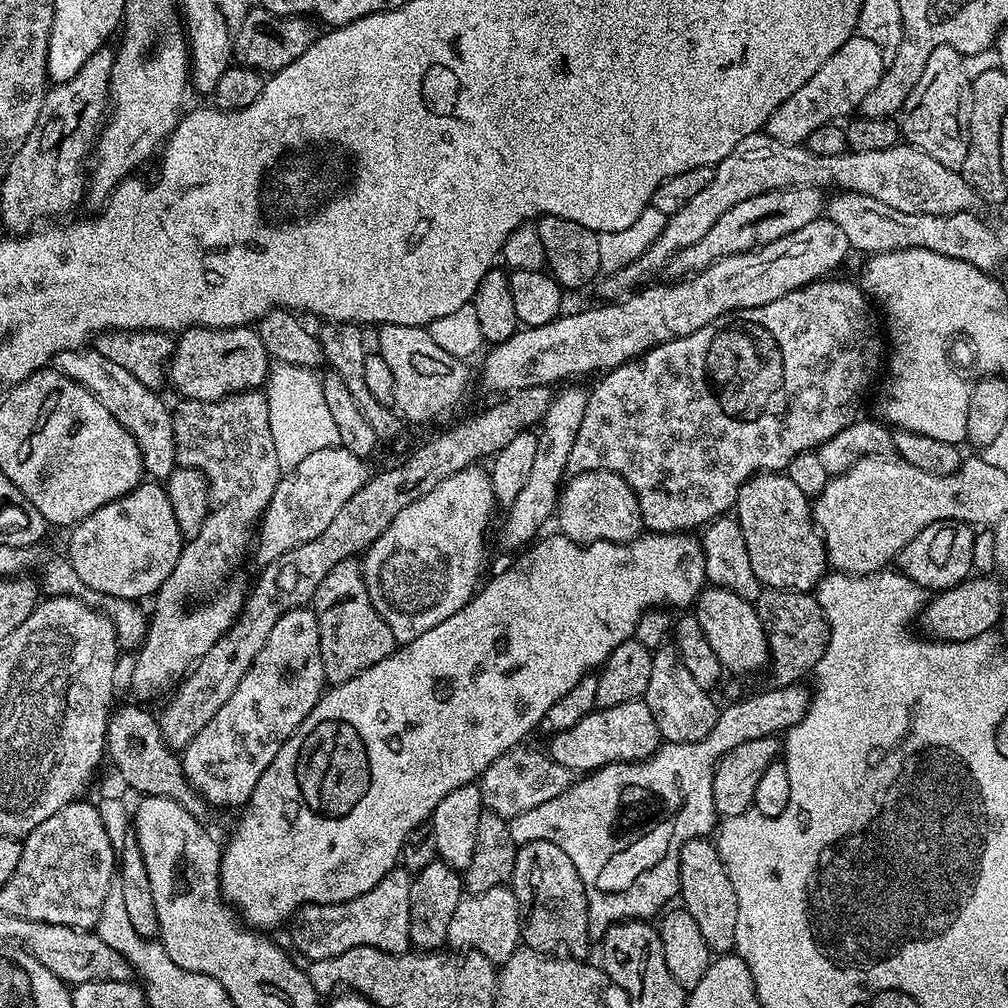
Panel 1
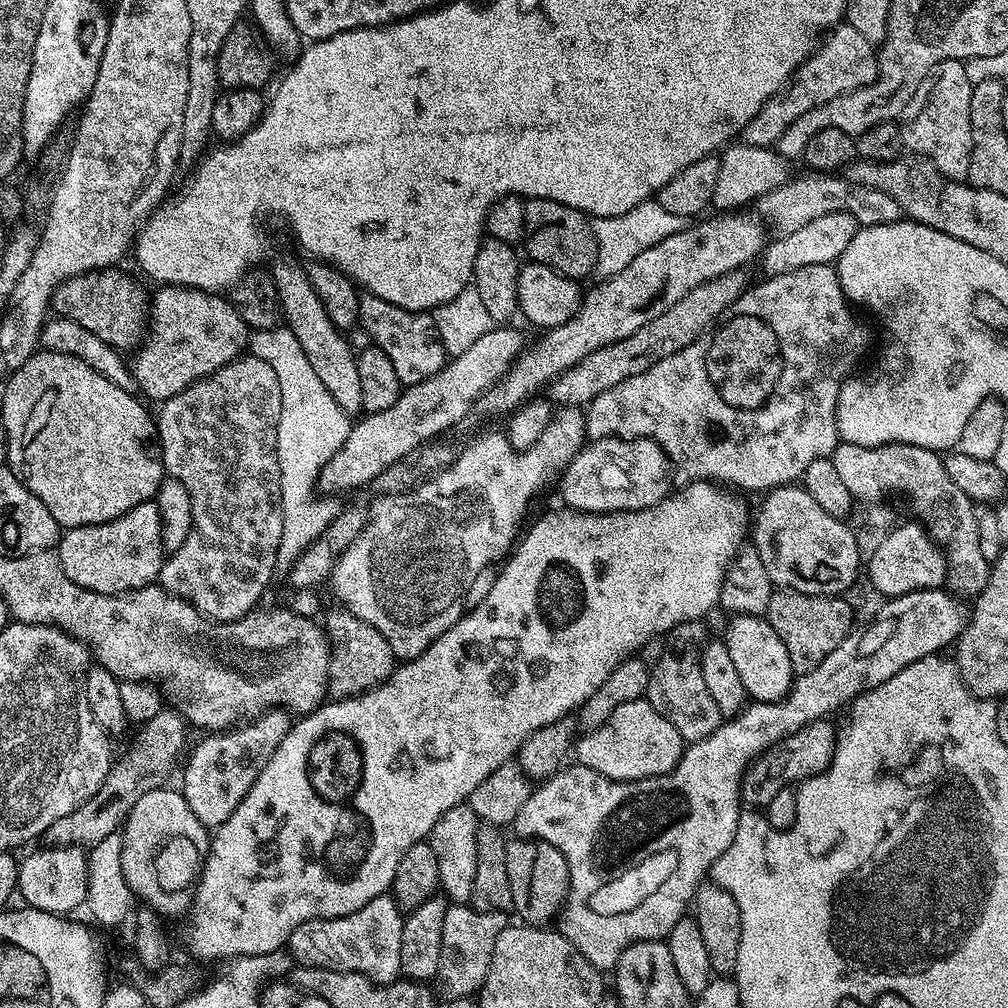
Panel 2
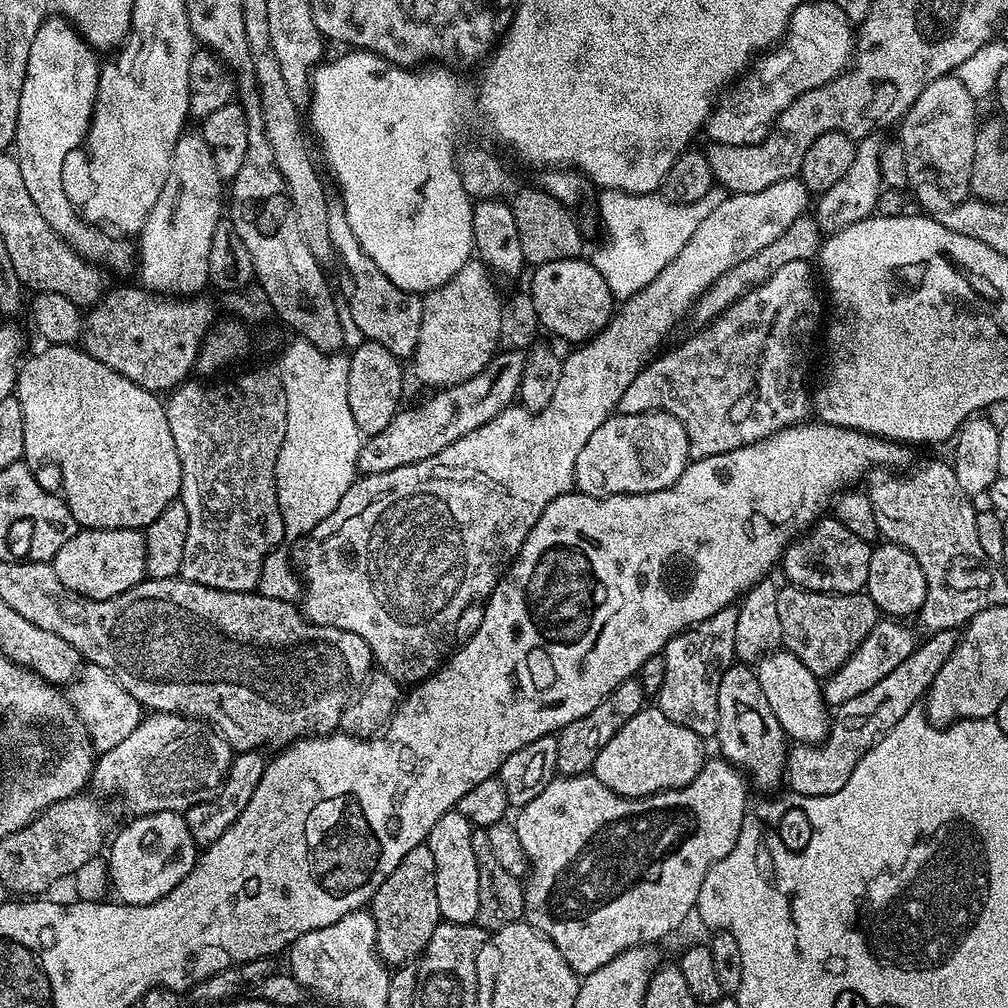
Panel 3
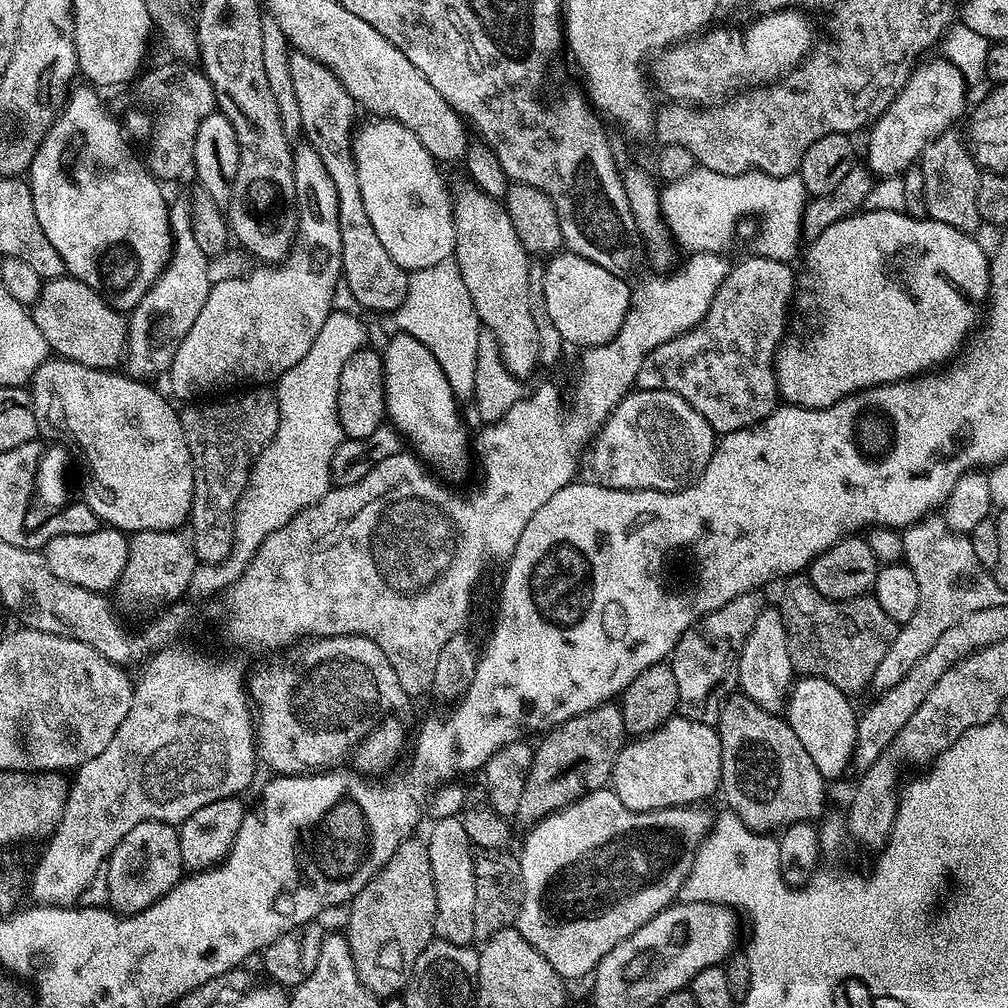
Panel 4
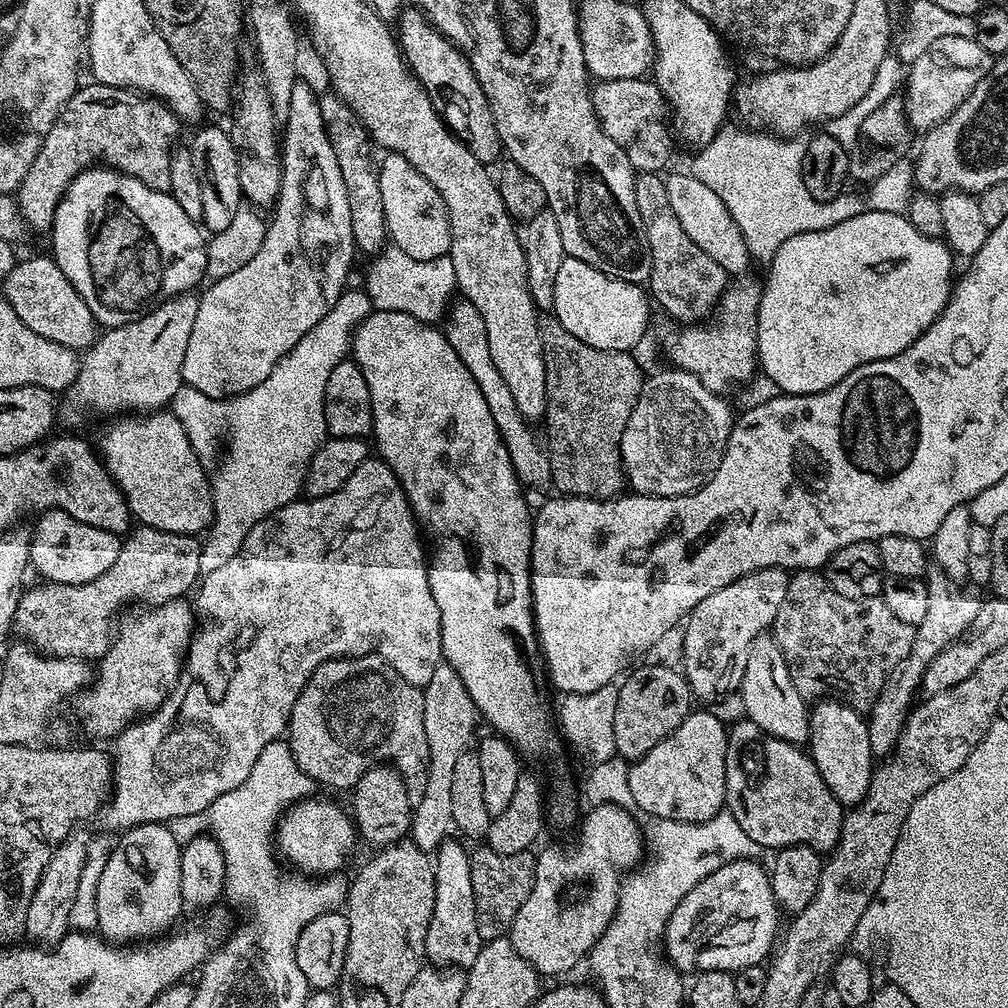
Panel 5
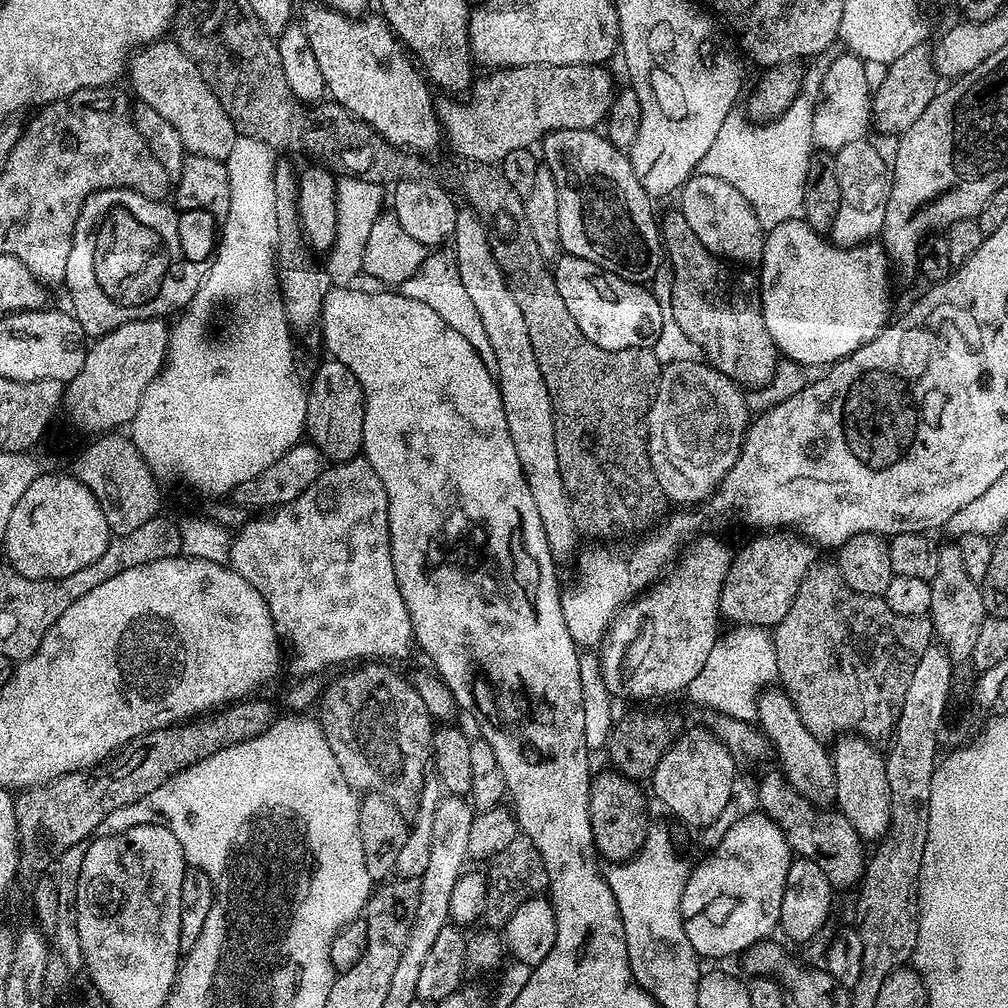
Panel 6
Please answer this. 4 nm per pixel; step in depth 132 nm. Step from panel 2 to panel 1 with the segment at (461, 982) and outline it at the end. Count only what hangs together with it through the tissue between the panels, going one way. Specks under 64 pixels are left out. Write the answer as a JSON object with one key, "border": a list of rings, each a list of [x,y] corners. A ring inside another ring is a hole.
{"border":[[[511,887],[486,890],[482,894],[465,895],[454,909],[454,918],[450,918],[447,947],[452,950],[475,950],[481,952],[486,959],[499,966],[508,961],[510,954],[516,952],[520,938],[520,911],[518,898],[514,898]]]}

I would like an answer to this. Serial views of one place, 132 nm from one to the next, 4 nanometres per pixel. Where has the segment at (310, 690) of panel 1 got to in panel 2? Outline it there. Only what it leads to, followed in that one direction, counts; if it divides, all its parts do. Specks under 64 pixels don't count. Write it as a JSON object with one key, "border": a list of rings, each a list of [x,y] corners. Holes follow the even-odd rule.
{"border":[[[269,710],[239,726],[205,735],[205,740],[198,741],[196,745],[193,743],[186,756],[188,765],[184,768],[182,791],[190,810],[194,810],[194,818],[198,818],[198,822],[202,822],[209,830],[215,830],[222,822],[226,822],[230,818],[230,814],[234,814],[234,810],[238,810],[238,806],[246,798],[250,786],[254,786],[258,774],[266,766],[266,762],[270,762],[274,750],[278,750],[282,738],[286,738],[293,723],[293,717],[287,711]]]}

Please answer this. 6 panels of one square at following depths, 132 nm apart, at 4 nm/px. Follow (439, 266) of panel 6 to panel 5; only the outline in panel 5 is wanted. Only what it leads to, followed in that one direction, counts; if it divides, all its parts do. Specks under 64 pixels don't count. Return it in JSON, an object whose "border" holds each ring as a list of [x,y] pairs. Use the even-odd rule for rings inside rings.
{"border":[[[456,298],[451,301],[450,307],[442,321],[444,337],[454,346],[454,354],[462,358],[466,370],[474,376],[478,390],[482,390],[482,398],[486,398],[486,407],[494,418],[494,426],[498,426],[500,440],[510,454],[512,469],[516,472],[516,479],[521,485],[532,488],[548,488],[552,482],[552,471],[548,461],[547,451],[536,445],[536,436],[531,432],[529,421],[518,410],[514,398],[510,394],[510,386],[502,382],[502,374],[498,374],[498,366],[494,366],[494,358],[490,358],[490,342],[486,339],[486,322],[482,322],[482,314],[466,299]]]}

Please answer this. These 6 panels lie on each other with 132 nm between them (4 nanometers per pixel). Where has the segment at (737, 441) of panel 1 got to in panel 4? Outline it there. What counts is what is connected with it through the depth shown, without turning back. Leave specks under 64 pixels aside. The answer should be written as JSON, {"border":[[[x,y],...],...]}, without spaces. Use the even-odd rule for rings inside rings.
{"border":[[[749,254],[748,257],[745,258],[741,264],[733,263],[729,272],[726,274],[726,278],[722,282],[722,286],[718,286],[718,294],[714,294],[714,302],[710,302],[710,310],[706,310],[706,314],[702,318],[700,322],[695,324],[694,327],[690,329],[689,332],[683,332],[681,336],[676,336],[673,340],[667,340],[665,344],[662,346],[658,346],[653,350],[652,353],[647,356],[646,359],[642,362],[642,370],[638,370],[638,378],[635,382],[635,387],[637,389],[645,388],[646,390],[654,390],[655,388],[665,388],[668,392],[673,392],[674,394],[678,394],[682,398],[686,398],[686,402],[690,402],[690,406],[694,406],[694,410],[698,410],[698,414],[702,414],[702,418],[706,418],[706,422],[710,422],[710,426],[712,427],[713,432],[717,434],[723,434],[726,432],[733,432],[734,430],[742,430],[743,428],[748,428],[752,424],[756,424],[759,420],[764,420],[769,416],[774,409],[778,406],[778,401],[780,400],[780,391],[778,390],[778,386],[776,385],[776,351],[780,349],[780,341],[784,339],[786,335],[786,329],[789,327],[788,324],[788,312],[790,316],[790,309],[793,307],[794,304],[794,297],[796,294],[796,282],[798,279],[797,273],[794,271],[792,272],[793,265],[786,260],[775,260],[774,258],[766,258],[765,256],[758,256],[755,254]]]}

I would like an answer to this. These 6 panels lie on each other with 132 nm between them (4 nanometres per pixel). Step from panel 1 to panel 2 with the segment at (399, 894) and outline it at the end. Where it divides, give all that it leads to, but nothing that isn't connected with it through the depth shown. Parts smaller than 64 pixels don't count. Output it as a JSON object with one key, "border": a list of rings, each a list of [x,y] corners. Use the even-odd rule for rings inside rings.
{"border":[[[385,894],[345,916],[302,922],[302,926],[290,934],[286,948],[296,964],[322,966],[326,970],[339,972],[357,972],[369,976],[375,984],[388,984],[402,976],[403,925],[404,916],[396,897]]]}

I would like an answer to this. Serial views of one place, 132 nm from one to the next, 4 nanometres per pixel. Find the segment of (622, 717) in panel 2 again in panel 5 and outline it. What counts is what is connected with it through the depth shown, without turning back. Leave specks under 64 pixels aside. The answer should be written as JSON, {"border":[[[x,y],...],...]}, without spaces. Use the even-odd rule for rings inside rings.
{"border":[[[693,710],[688,717],[650,754],[635,761],[628,770],[628,785],[632,795],[632,804],[641,808],[644,816],[657,816],[663,820],[677,820],[687,824],[697,824],[714,818],[726,804],[726,746],[728,745],[728,728],[725,721],[716,717],[715,711]]]}

